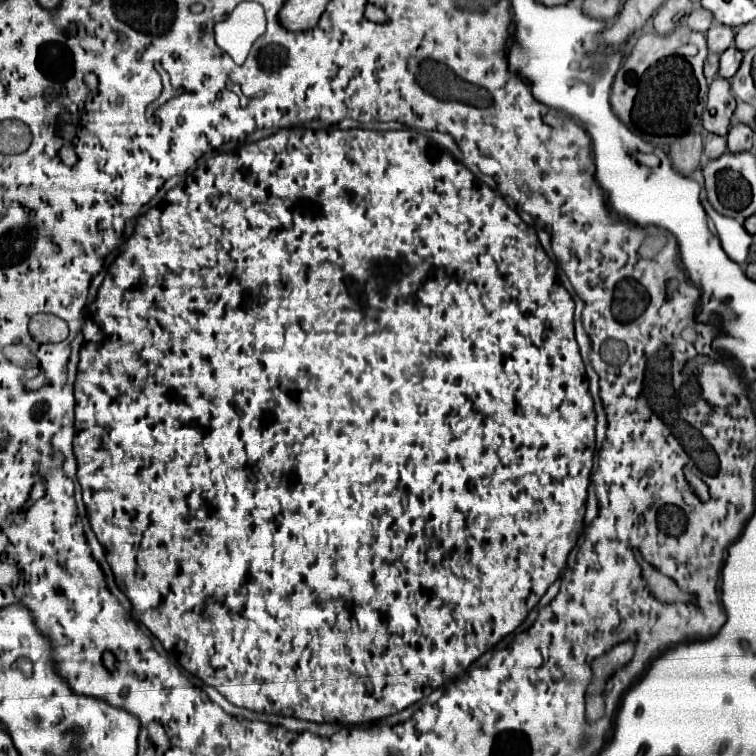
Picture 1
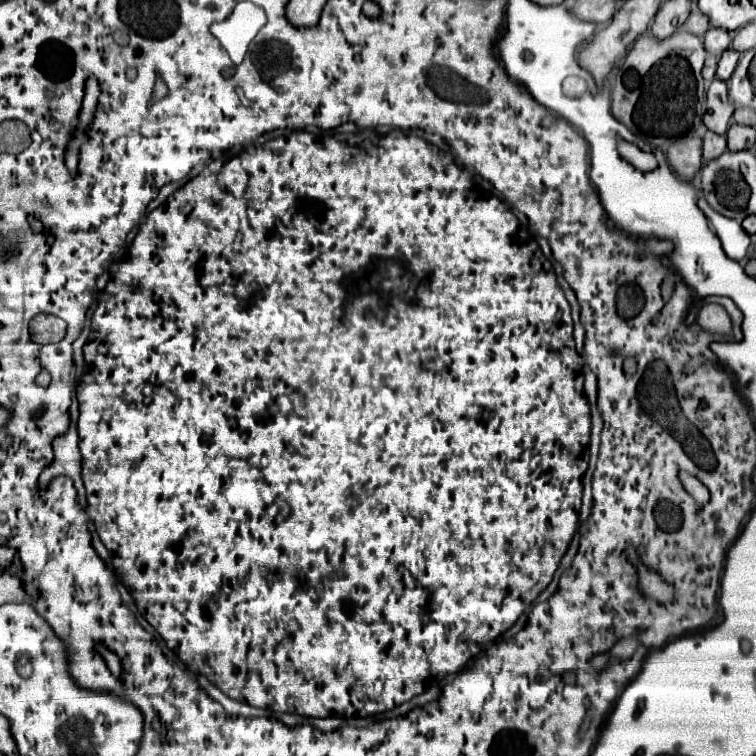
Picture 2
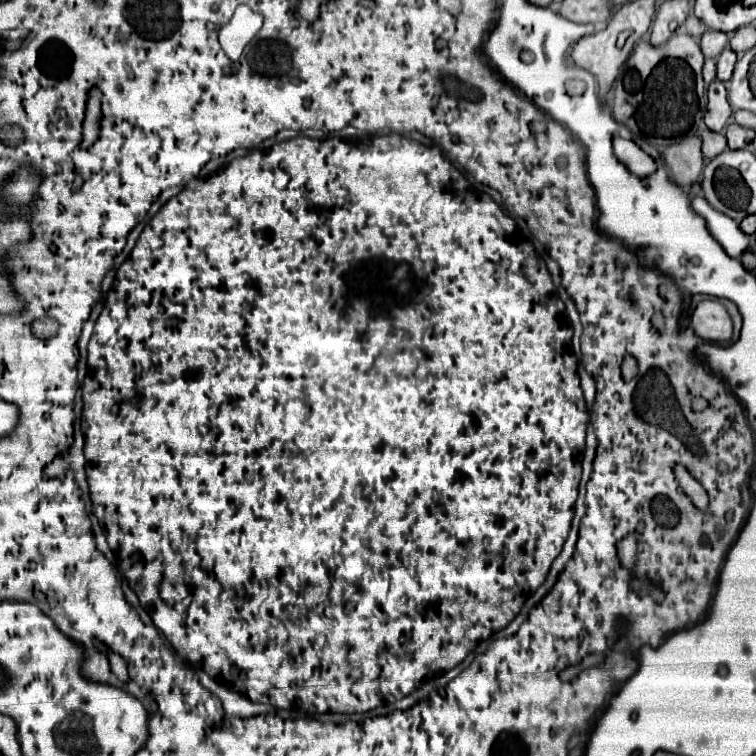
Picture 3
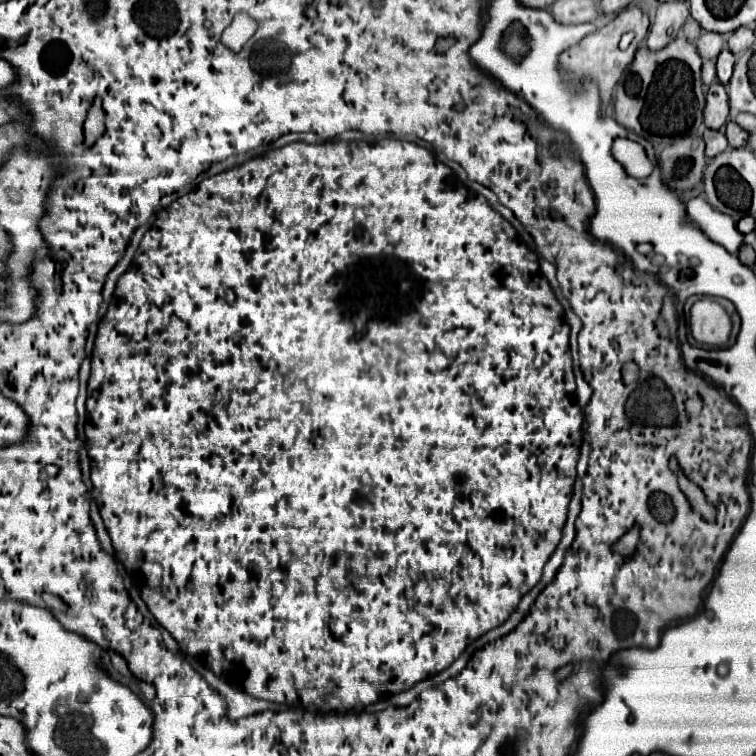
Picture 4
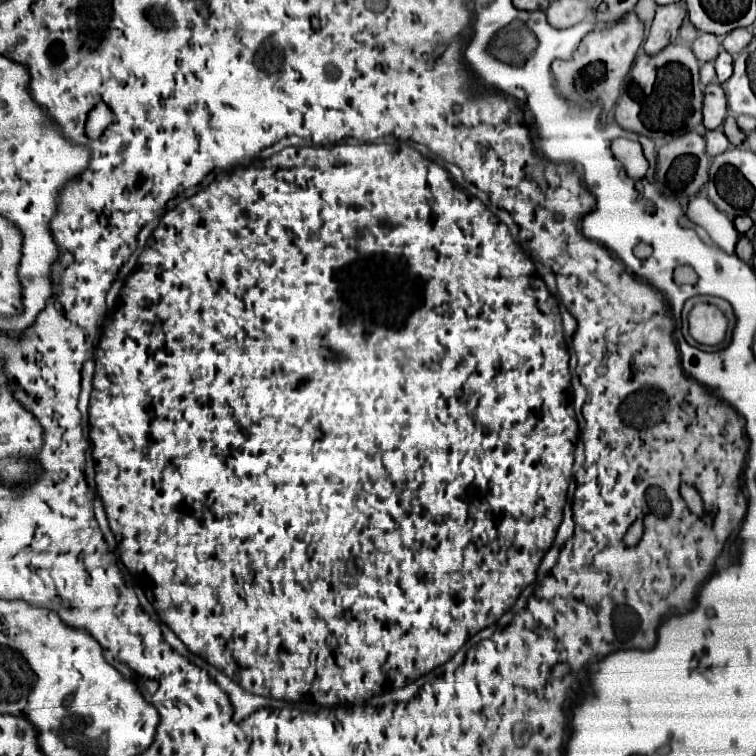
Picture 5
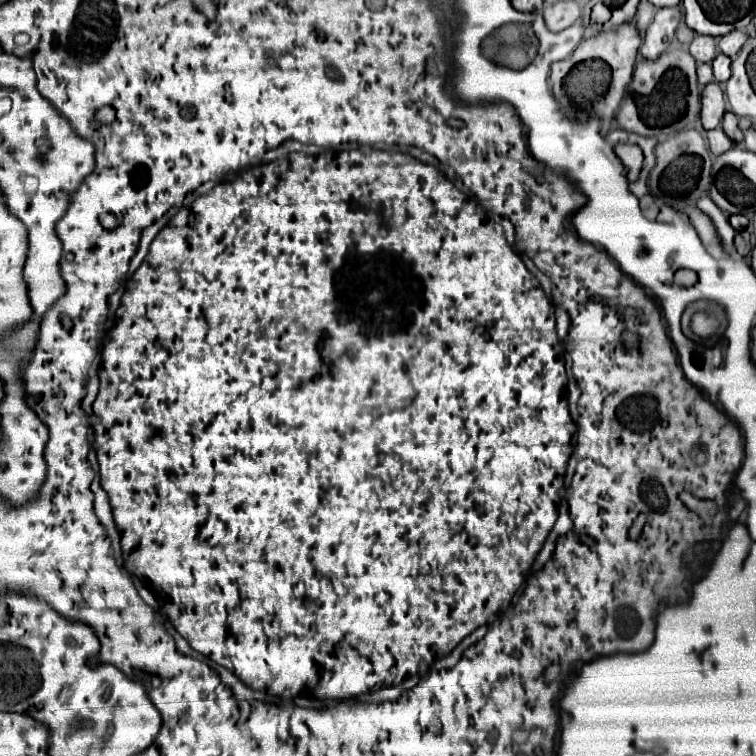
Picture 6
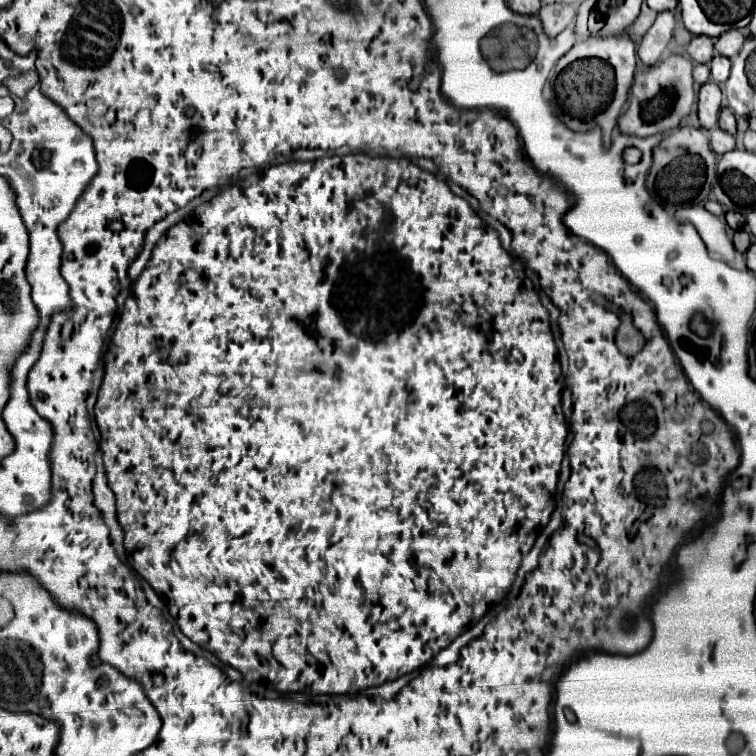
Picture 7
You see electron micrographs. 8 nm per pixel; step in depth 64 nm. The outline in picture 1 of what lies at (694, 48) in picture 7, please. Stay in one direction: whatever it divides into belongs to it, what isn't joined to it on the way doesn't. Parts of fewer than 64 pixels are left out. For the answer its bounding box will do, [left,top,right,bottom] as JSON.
[706,24,736,54]

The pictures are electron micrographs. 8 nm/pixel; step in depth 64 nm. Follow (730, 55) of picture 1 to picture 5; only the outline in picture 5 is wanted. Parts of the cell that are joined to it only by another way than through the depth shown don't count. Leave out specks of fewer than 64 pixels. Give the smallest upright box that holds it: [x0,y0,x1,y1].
[716,50,732,84]

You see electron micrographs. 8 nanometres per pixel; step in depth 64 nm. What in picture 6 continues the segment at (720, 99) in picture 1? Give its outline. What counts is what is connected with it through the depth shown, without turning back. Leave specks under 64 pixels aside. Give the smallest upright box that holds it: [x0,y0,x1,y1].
[702,82,726,130]

